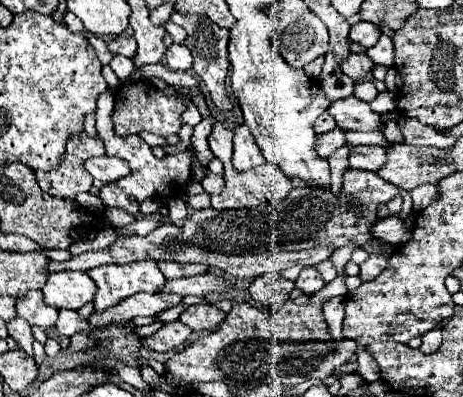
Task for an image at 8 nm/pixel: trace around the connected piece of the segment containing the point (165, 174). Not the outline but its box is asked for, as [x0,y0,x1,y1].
[97,90,191,214]

